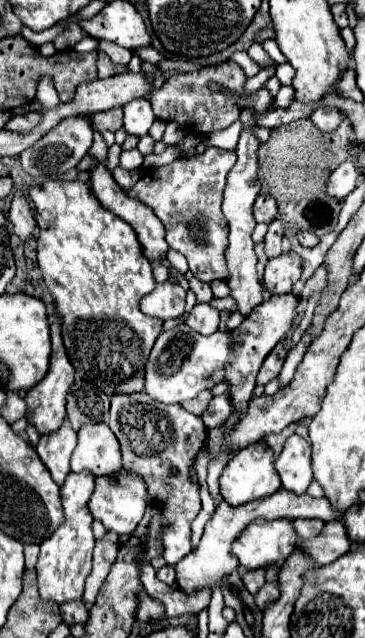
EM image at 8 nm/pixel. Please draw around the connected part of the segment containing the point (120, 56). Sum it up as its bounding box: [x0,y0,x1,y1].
[97,41,131,63]

